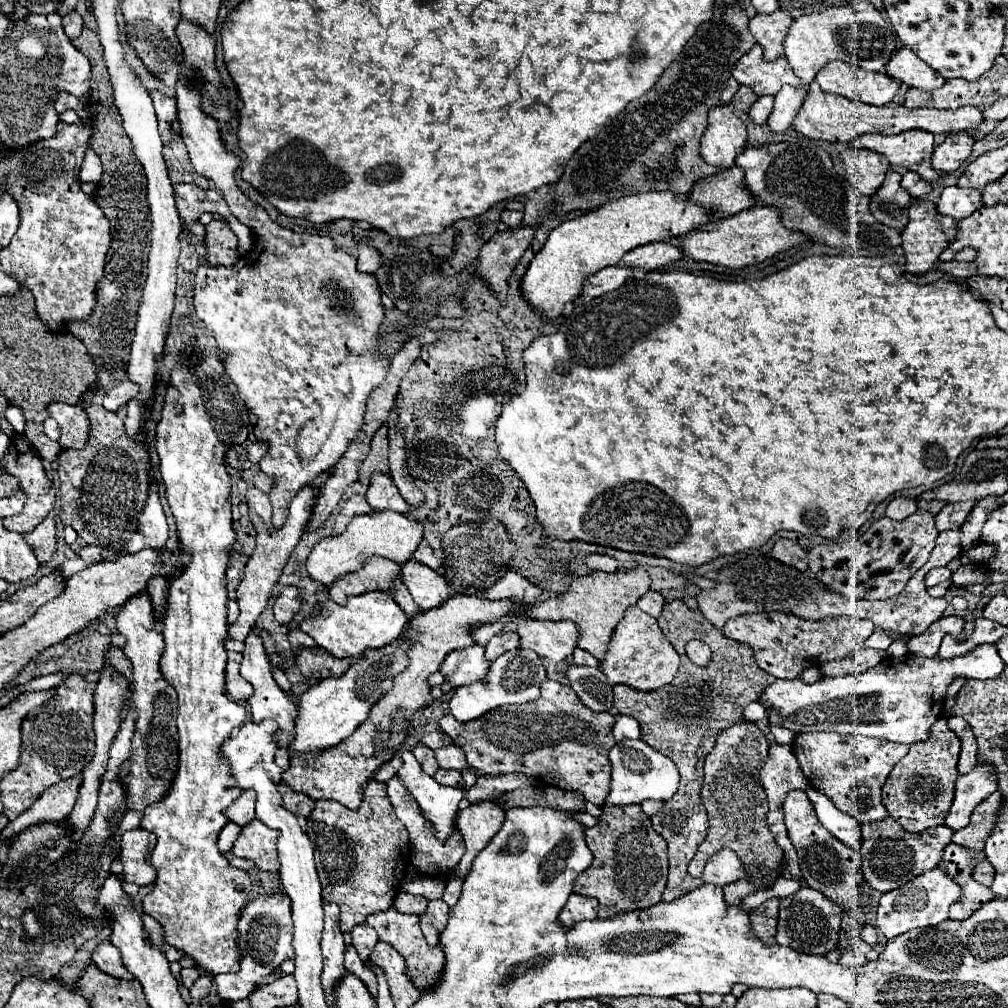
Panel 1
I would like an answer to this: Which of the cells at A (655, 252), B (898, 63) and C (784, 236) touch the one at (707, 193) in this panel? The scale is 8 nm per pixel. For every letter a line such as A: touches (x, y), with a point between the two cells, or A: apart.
A: apart
B: apart
C: touches (737, 213)

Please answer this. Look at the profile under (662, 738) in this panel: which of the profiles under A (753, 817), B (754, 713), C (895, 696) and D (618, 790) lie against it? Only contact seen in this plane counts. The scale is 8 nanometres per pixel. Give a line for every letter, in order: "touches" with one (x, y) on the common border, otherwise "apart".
A: touches (699, 845)
B: touches (745, 707)
C: touches (765, 688)
D: touches (671, 760)

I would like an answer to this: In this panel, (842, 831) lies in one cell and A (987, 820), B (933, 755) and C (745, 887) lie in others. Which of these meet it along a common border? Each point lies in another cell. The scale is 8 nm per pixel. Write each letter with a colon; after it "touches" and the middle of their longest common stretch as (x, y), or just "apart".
A: apart
B: apart
C: apart

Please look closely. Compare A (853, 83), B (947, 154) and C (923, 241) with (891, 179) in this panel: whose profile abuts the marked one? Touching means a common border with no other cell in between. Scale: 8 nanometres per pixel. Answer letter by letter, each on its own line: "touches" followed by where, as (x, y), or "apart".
A: apart
B: apart
C: touches (908, 216)

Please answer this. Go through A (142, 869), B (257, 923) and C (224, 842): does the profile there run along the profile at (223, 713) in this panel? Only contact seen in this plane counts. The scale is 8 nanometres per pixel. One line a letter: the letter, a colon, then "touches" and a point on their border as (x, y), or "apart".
A: touches (152, 852)
B: touches (236, 943)
C: touches (217, 838)

